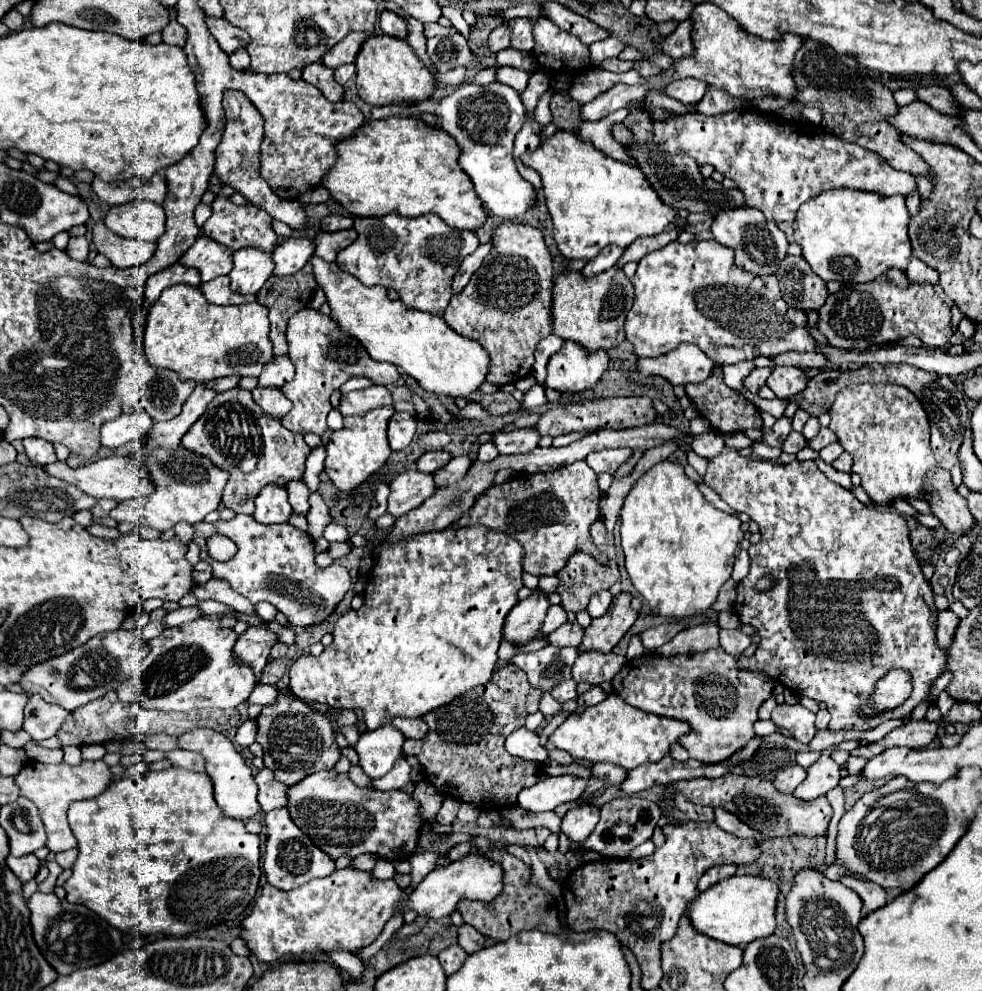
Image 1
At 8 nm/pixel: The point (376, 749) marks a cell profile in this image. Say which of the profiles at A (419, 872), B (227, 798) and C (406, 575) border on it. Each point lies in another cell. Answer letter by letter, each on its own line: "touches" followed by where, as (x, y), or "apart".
A: apart
B: apart
C: touches (377, 728)

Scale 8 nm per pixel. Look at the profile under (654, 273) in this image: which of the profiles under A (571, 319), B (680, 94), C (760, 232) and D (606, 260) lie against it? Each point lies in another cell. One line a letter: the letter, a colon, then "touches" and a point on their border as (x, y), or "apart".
A: touches (629, 310)
B: apart
C: touches (738, 265)
D: apart

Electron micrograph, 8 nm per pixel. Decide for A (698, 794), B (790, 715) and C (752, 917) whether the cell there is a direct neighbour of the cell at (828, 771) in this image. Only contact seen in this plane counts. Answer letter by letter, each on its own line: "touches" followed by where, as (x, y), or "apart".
A: touches (806, 800)
B: apart
C: apart

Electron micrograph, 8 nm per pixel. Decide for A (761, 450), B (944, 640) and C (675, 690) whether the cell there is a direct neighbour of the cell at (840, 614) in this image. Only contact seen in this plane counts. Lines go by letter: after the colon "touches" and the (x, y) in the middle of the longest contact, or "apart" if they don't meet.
A: touches (763, 459)
B: touches (935, 633)
C: touches (754, 671)

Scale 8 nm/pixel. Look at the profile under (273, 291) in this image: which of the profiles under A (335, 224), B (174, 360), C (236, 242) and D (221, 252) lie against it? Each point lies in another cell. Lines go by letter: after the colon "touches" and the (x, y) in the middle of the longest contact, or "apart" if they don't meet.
A: apart
B: touches (269, 326)
C: apart
D: apart

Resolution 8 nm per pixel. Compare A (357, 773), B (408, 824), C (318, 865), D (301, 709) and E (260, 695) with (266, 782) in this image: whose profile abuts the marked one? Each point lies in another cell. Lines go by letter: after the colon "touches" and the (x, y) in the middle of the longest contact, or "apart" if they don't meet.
A: apart
B: touches (286, 795)
C: touches (274, 809)
D: touches (274, 776)
E: apart

